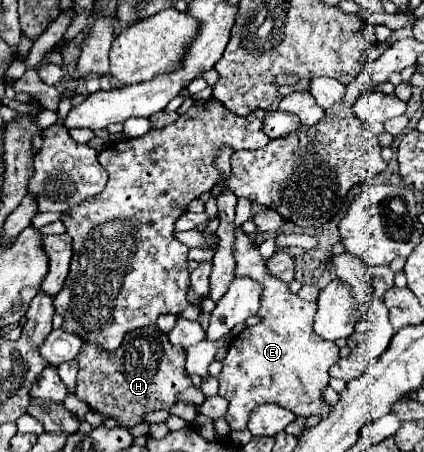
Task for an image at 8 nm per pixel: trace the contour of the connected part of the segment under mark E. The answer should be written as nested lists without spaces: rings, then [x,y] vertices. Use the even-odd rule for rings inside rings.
[[[240,197],[234,219],[236,243],[232,245],[232,251],[236,255],[234,277],[250,277],[262,285],[258,311],[260,323],[254,327],[246,327],[240,335],[236,335],[230,343],[226,359],[222,361],[218,395],[228,399],[230,403],[226,421],[230,429],[246,429],[250,411],[260,403],[282,405],[296,417],[320,415],[322,419],[326,419],[332,407],[324,401],[322,393],[330,381],[328,369],[338,361],[338,347],[336,343],[322,341],[312,331],[316,303],[302,301],[298,295],[288,291],[288,285],[284,281],[274,279],[266,273],[266,261],[258,253],[256,243],[252,243],[250,237],[242,231],[242,223],[250,219],[250,213],[252,201]]]

